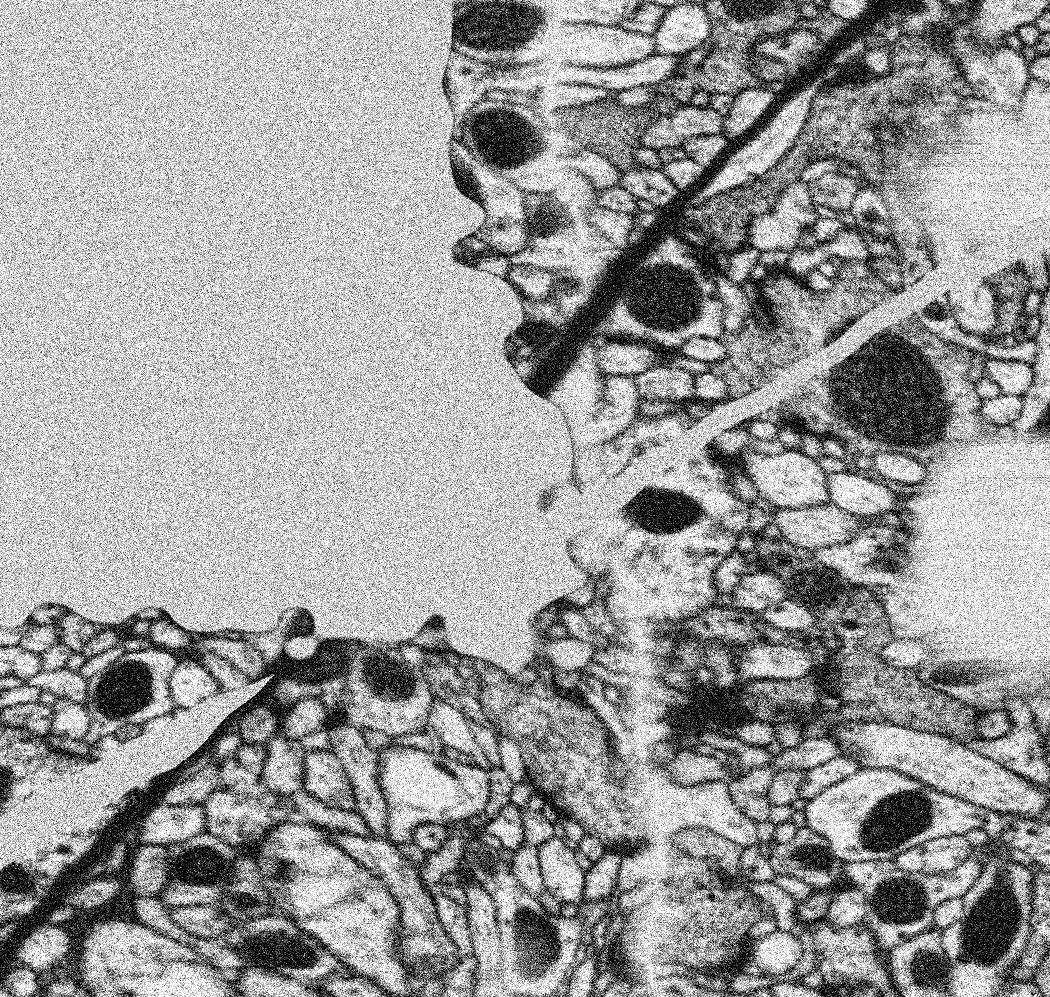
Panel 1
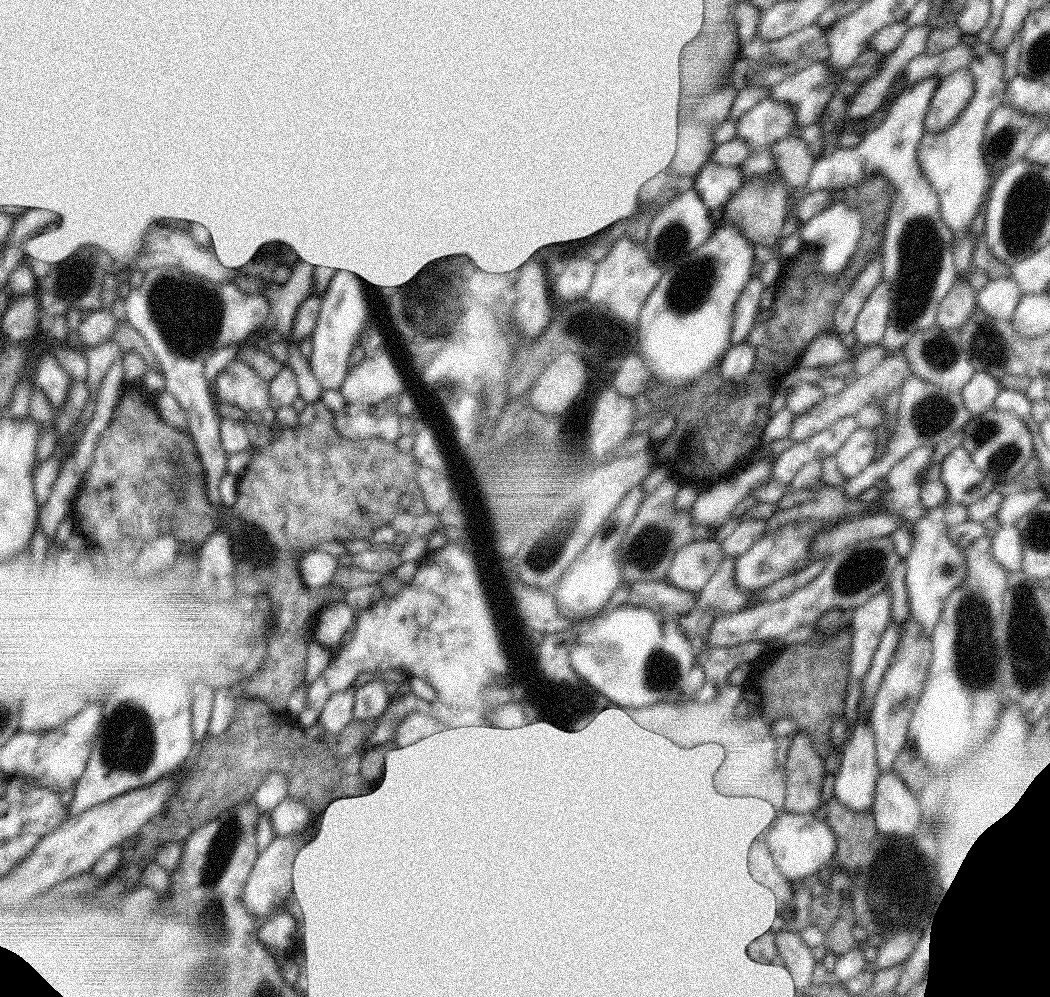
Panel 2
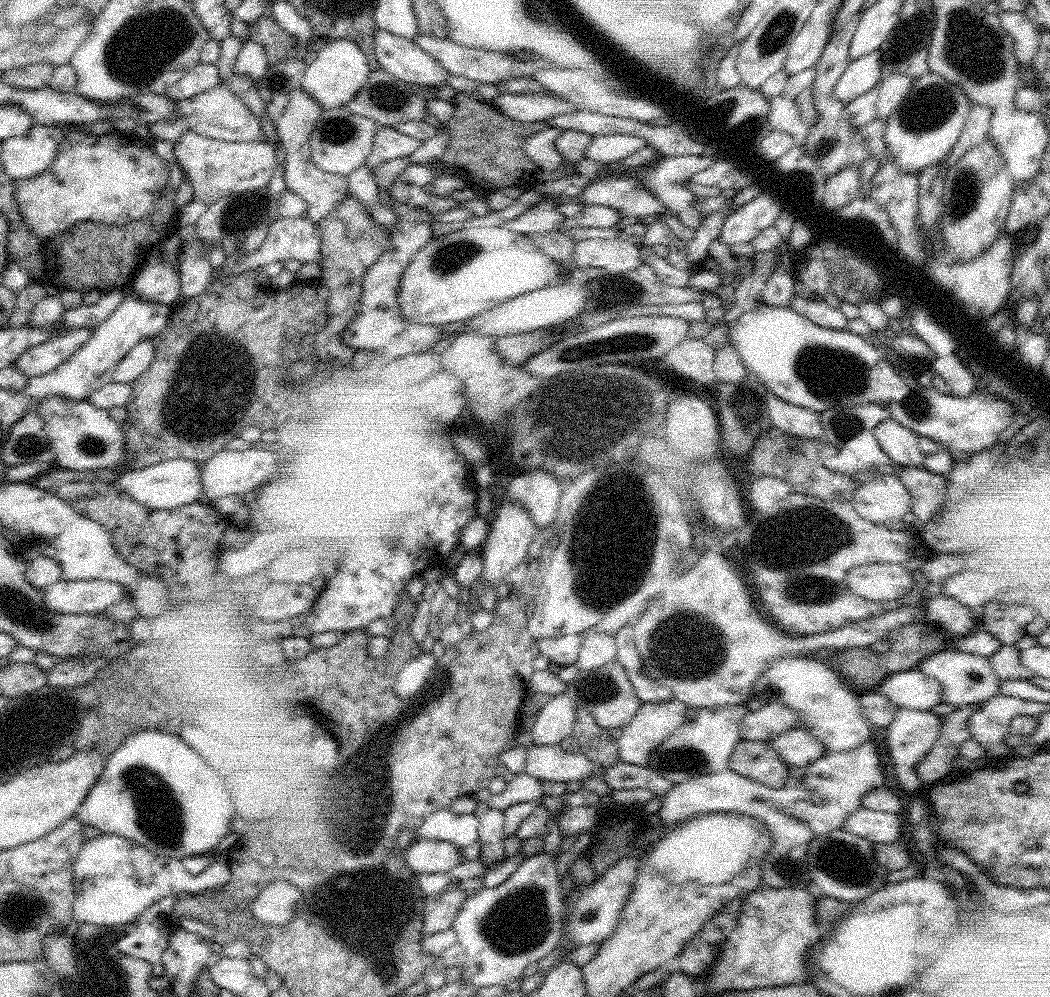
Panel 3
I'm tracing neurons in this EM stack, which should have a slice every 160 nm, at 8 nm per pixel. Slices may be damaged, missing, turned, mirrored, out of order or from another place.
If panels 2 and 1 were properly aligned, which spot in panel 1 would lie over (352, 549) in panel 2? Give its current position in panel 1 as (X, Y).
(607, 686)

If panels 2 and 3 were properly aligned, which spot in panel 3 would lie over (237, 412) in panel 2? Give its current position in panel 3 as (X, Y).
(459, 847)

